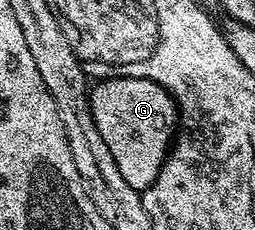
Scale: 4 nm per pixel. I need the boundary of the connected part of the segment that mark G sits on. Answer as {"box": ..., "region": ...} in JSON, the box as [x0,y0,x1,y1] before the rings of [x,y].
{"box":[88,78,179,191],"region":[[[107,78],[88,91],[89,111],[93,114],[95,128],[103,136],[103,144],[115,156],[123,180],[131,188],[143,191],[159,176],[161,166],[171,149],[175,131],[179,126],[179,111],[163,87],[149,78]]]}

